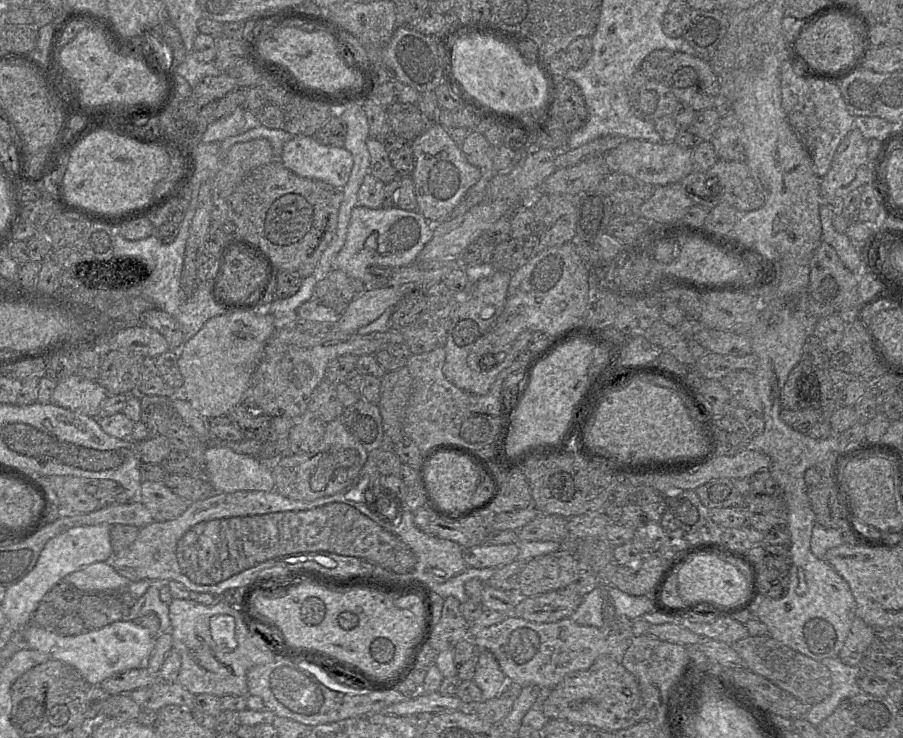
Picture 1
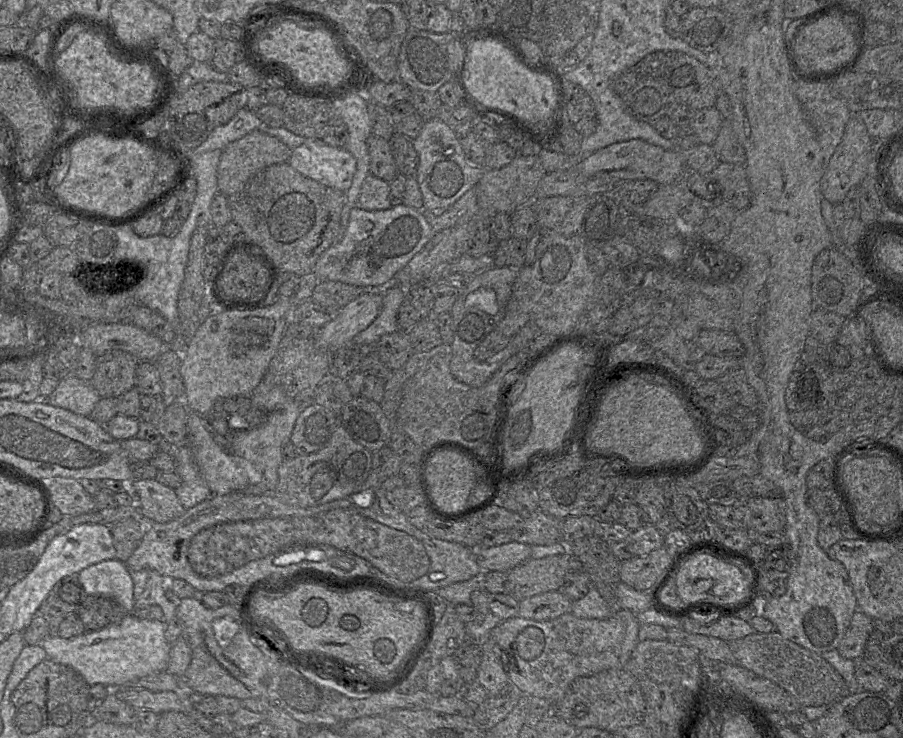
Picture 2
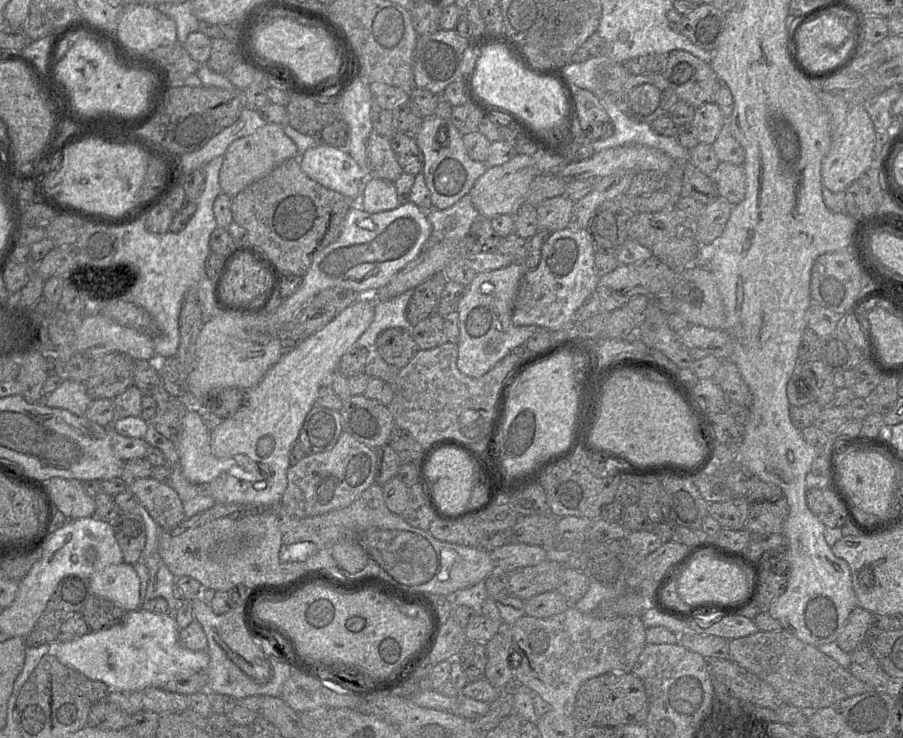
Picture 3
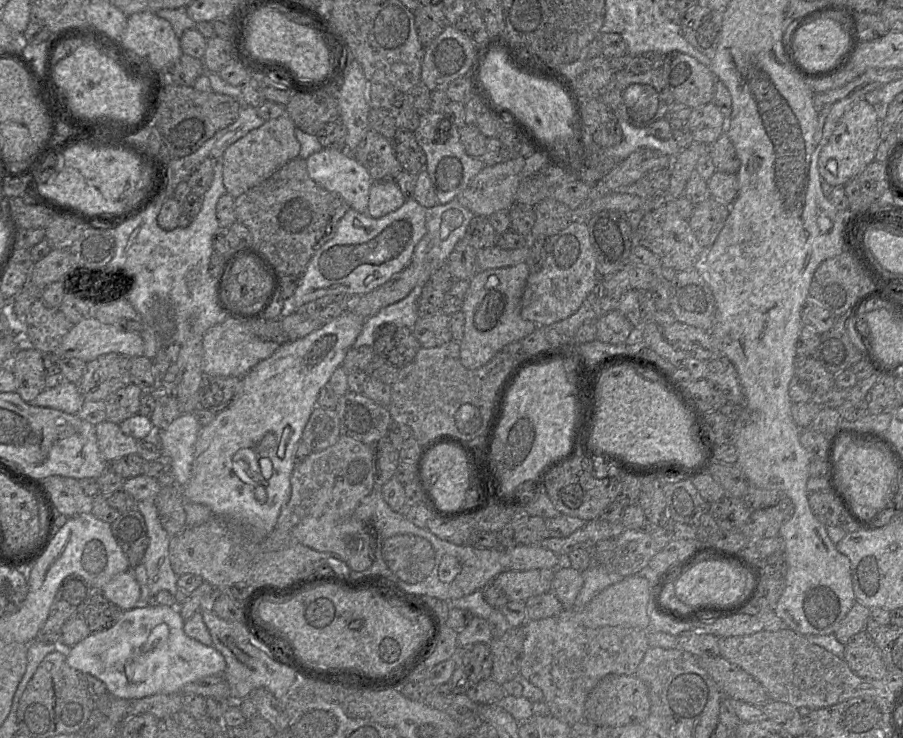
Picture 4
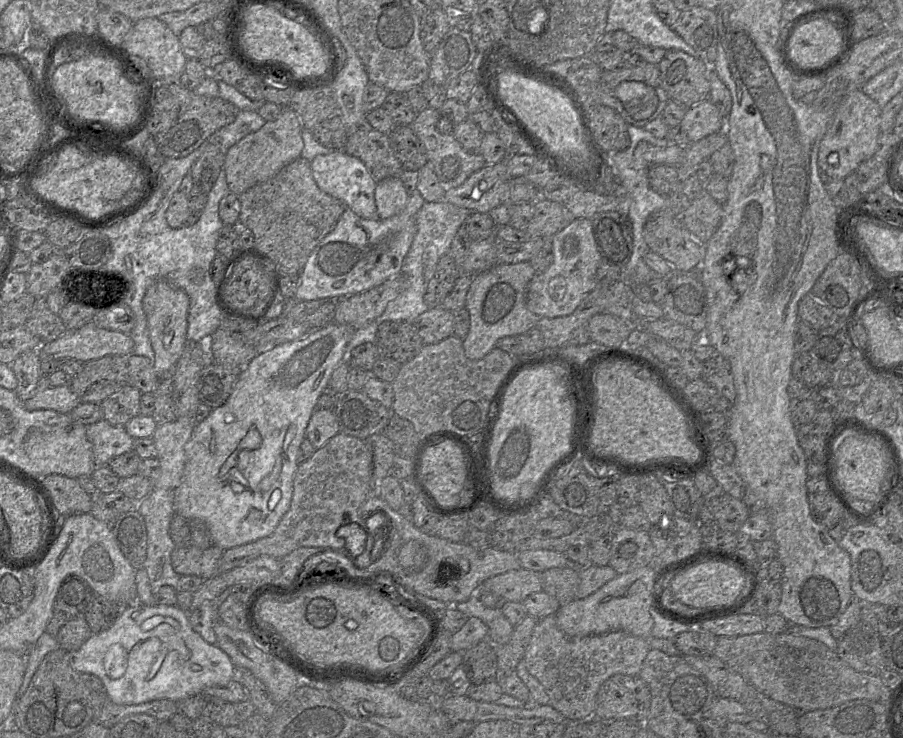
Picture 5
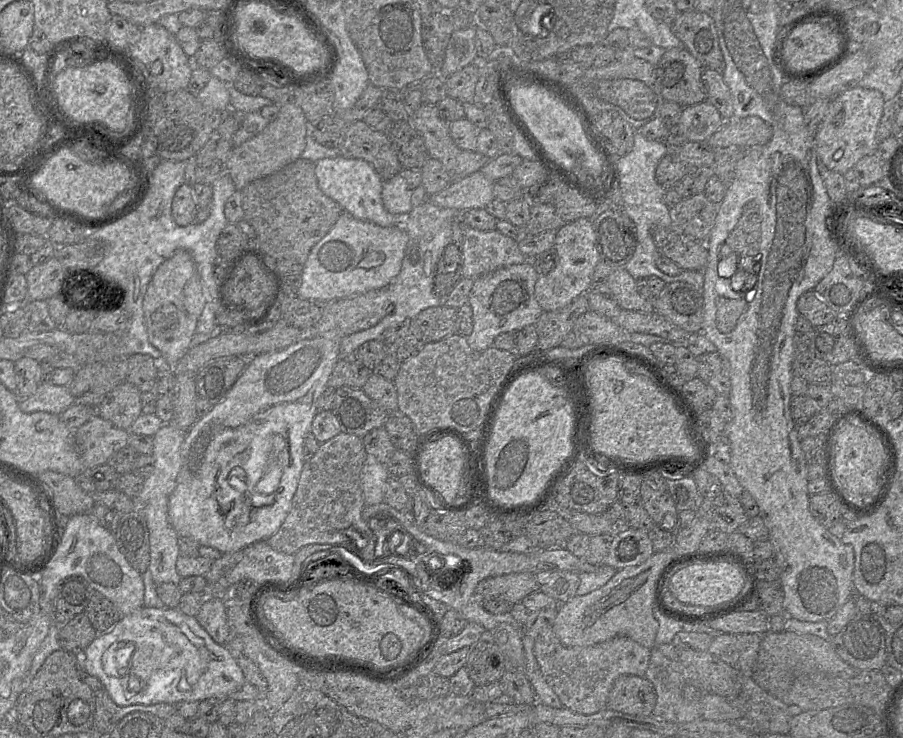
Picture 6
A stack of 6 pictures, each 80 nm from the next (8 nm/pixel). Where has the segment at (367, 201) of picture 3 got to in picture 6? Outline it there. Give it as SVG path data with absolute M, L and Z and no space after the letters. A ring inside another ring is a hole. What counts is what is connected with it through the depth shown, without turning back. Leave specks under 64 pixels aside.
M401 173L383 180L381 198L384 208L401 218L405 218L413 208L412 191Z

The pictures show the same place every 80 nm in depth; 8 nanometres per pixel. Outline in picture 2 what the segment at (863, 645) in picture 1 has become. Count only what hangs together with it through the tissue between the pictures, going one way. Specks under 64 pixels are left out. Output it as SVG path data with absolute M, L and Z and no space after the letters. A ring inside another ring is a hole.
M857 609L838 645L838 652L846 659L861 659L864 656L866 642L873 631L873 619Z

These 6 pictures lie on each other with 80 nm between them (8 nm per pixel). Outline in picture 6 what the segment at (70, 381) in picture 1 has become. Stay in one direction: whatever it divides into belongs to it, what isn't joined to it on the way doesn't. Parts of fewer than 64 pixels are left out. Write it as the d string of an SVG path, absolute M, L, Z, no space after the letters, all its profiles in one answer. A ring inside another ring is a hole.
M41 382L36 391L26 399L19 399L19 407L25 413L38 411L60 415L74 403L68 386Z

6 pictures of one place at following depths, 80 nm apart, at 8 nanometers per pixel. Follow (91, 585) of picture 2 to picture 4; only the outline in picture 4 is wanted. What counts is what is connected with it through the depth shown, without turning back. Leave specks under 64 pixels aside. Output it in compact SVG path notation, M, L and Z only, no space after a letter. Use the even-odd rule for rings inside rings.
M132 570L114 576L101 589L101 593L122 611L133 609L140 604L140 585Z

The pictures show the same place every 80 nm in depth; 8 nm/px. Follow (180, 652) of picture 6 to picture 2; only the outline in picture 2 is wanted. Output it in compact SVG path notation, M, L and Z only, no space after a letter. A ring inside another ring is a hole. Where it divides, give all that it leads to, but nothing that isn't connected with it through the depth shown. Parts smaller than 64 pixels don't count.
M128 613L121 621L101 630L85 631L71 638L51 636L41 646L48 659L73 668L90 686L102 684L118 689L152 673L166 671L171 649L165 637L166 629L164 621L139 619Z

